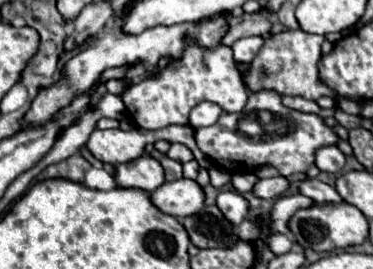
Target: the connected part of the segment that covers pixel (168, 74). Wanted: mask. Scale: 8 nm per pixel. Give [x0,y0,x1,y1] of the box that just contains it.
[122,45,248,131]

